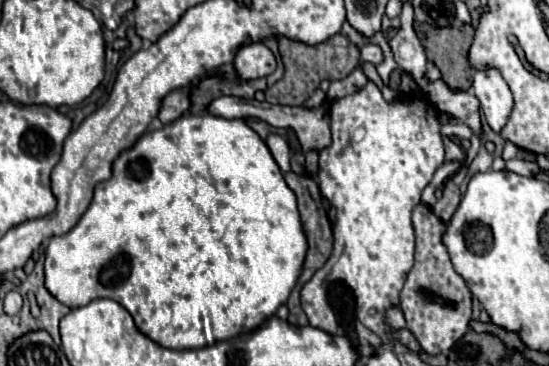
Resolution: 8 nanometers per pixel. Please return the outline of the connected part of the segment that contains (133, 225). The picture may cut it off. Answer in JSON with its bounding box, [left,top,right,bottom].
[44,113,308,349]

